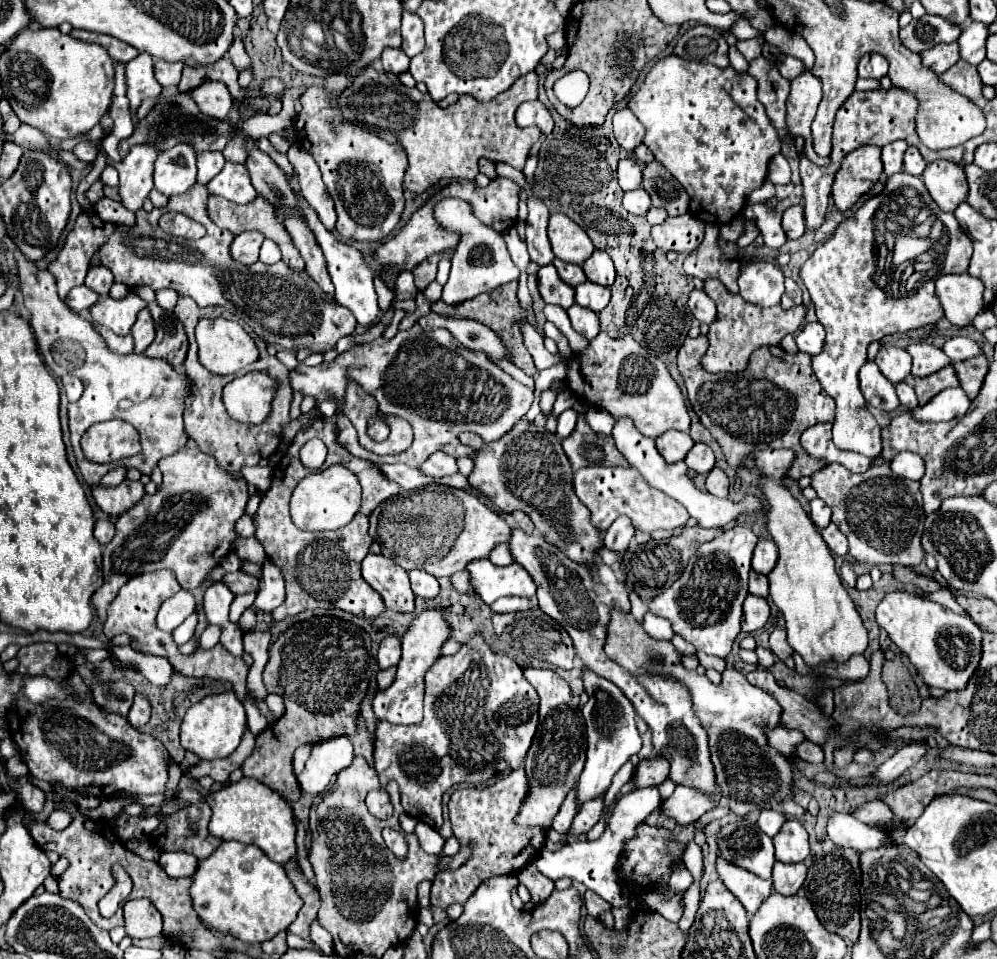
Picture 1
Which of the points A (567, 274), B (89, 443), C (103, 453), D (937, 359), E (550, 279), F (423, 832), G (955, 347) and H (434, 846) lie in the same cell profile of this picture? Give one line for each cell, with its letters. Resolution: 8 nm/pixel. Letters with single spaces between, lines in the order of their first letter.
A
B C
D
E
F H
G

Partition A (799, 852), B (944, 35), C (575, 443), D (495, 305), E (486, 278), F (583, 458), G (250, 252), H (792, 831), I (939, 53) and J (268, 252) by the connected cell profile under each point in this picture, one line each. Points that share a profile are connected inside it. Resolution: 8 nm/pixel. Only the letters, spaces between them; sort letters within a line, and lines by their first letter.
A H
B
C F
D
E
G
I
J

